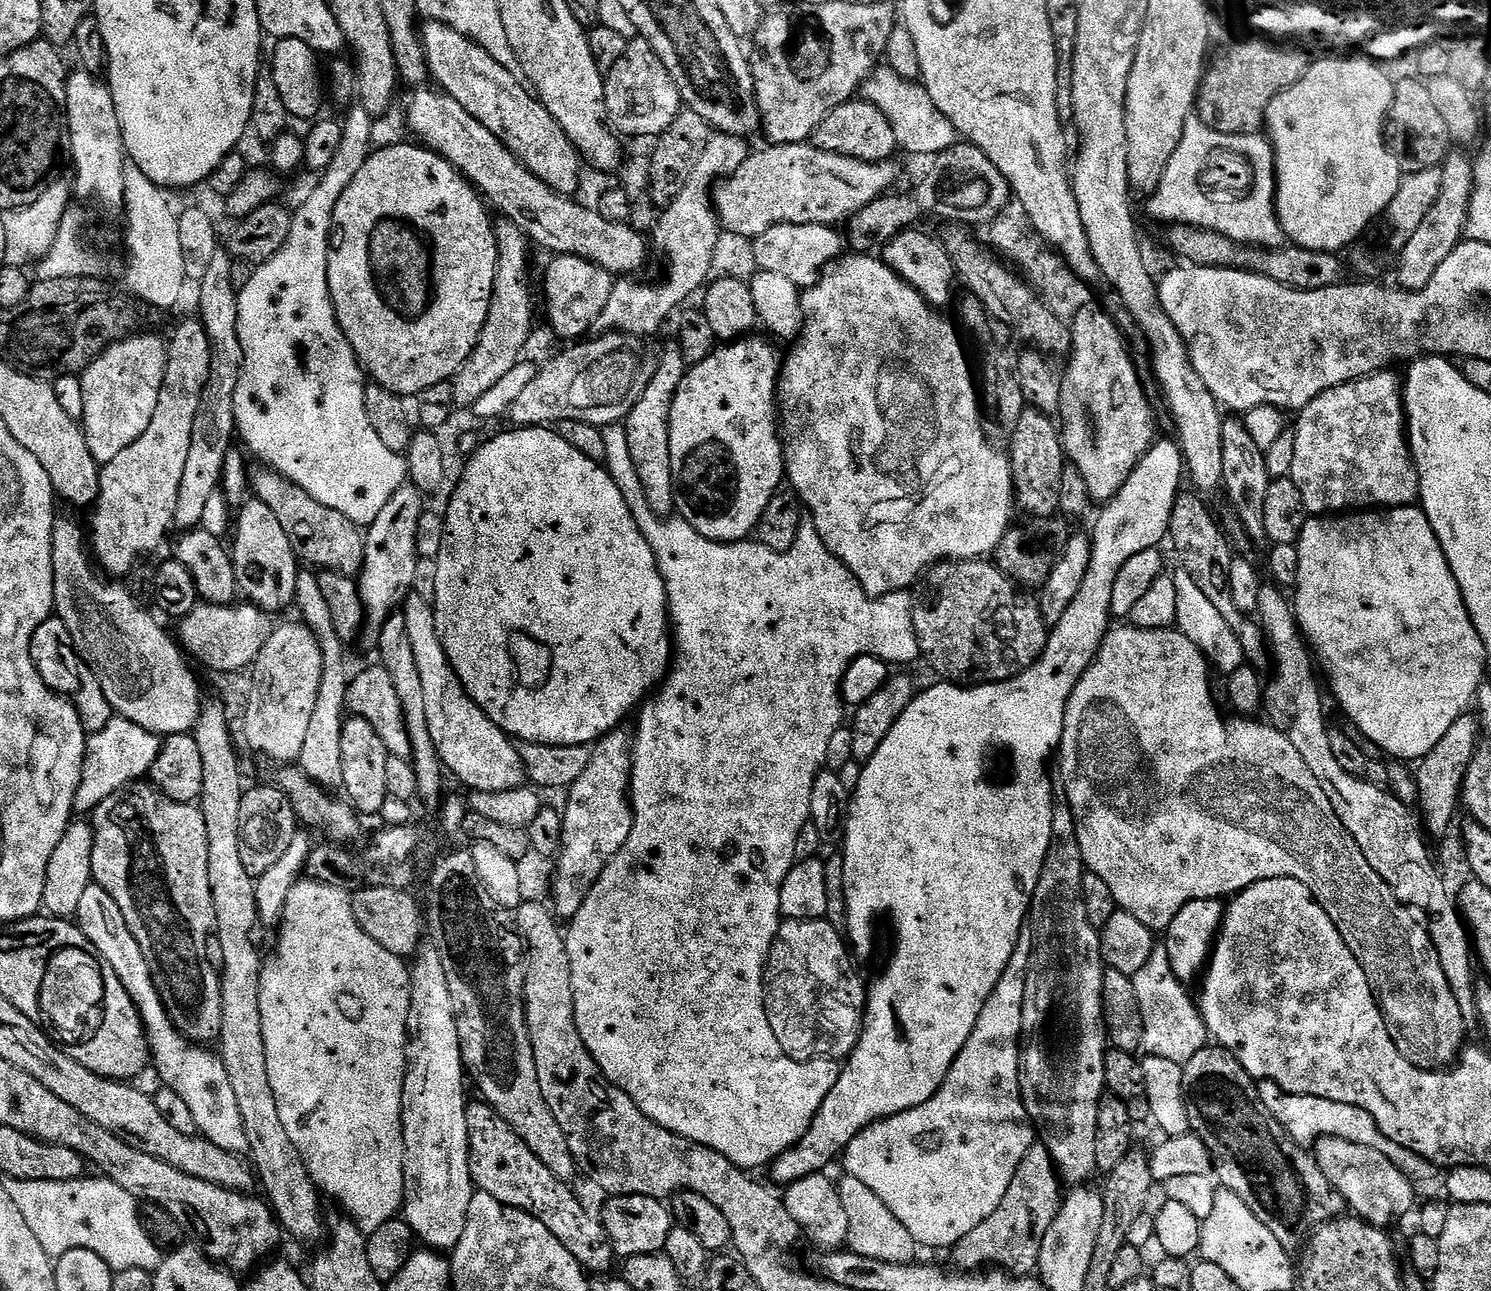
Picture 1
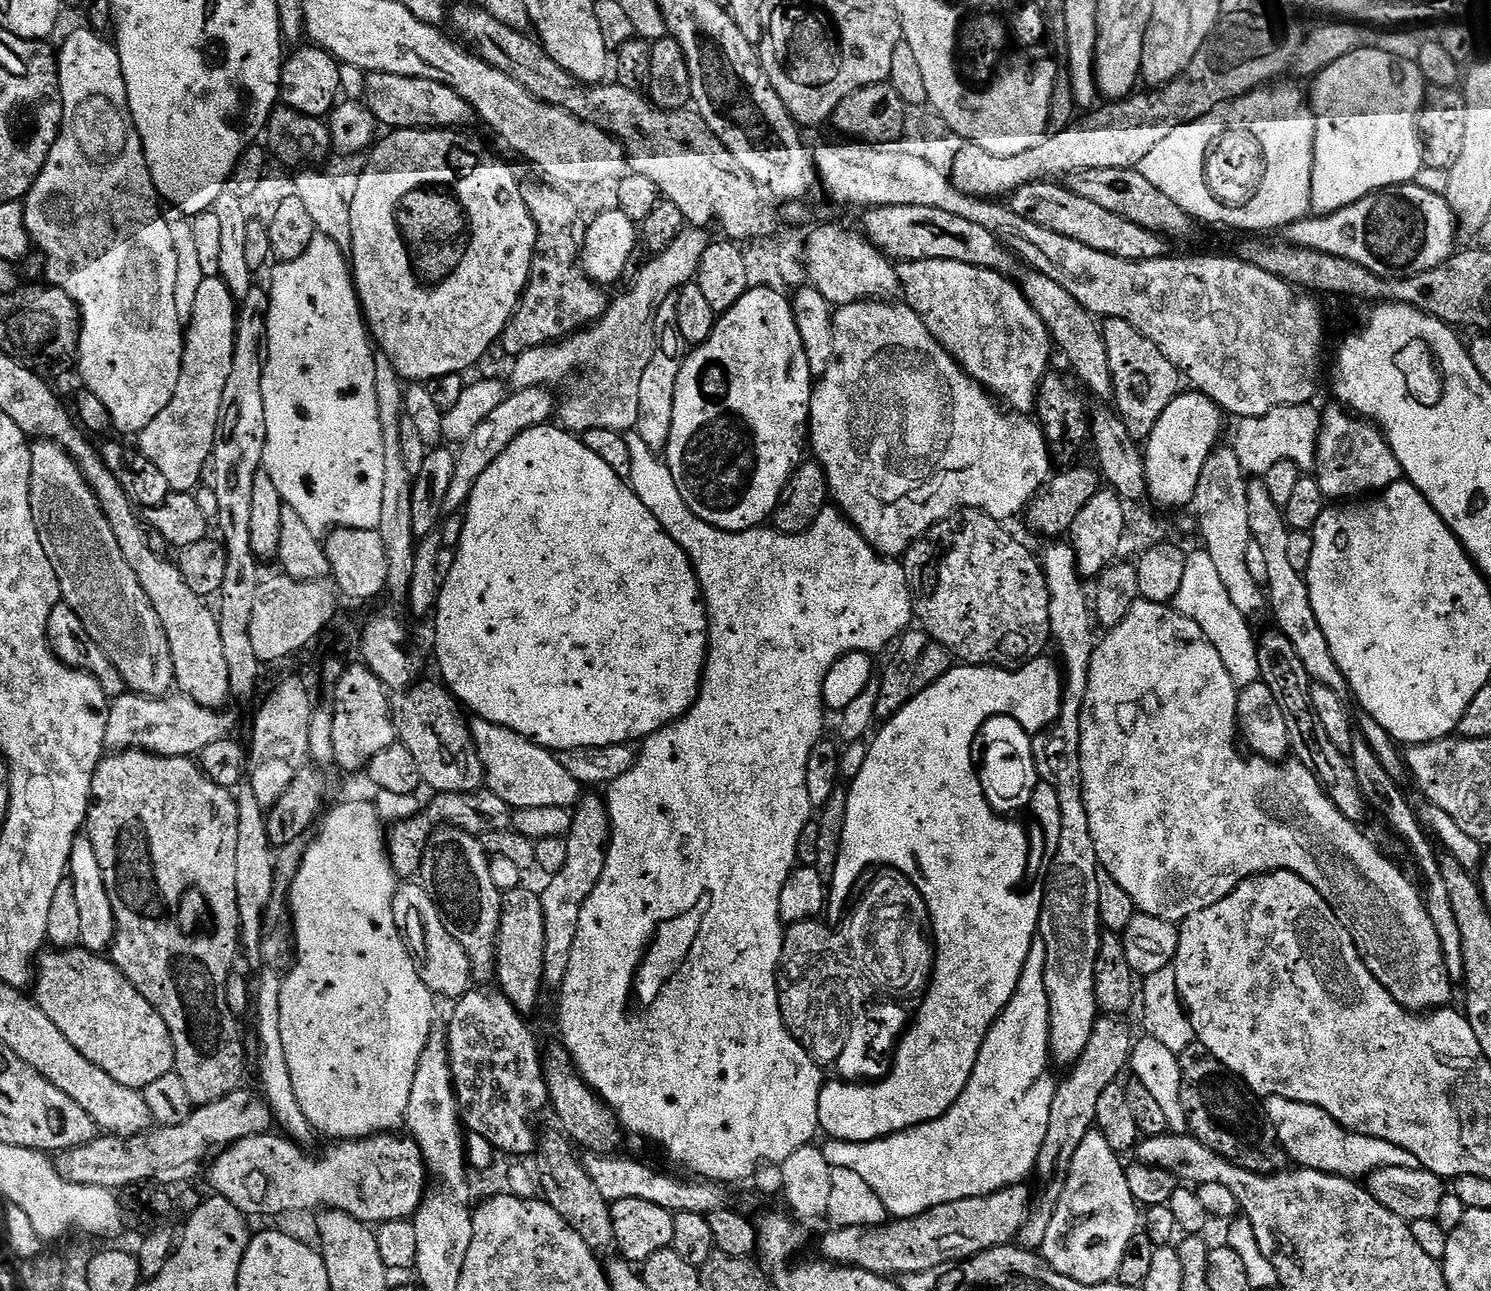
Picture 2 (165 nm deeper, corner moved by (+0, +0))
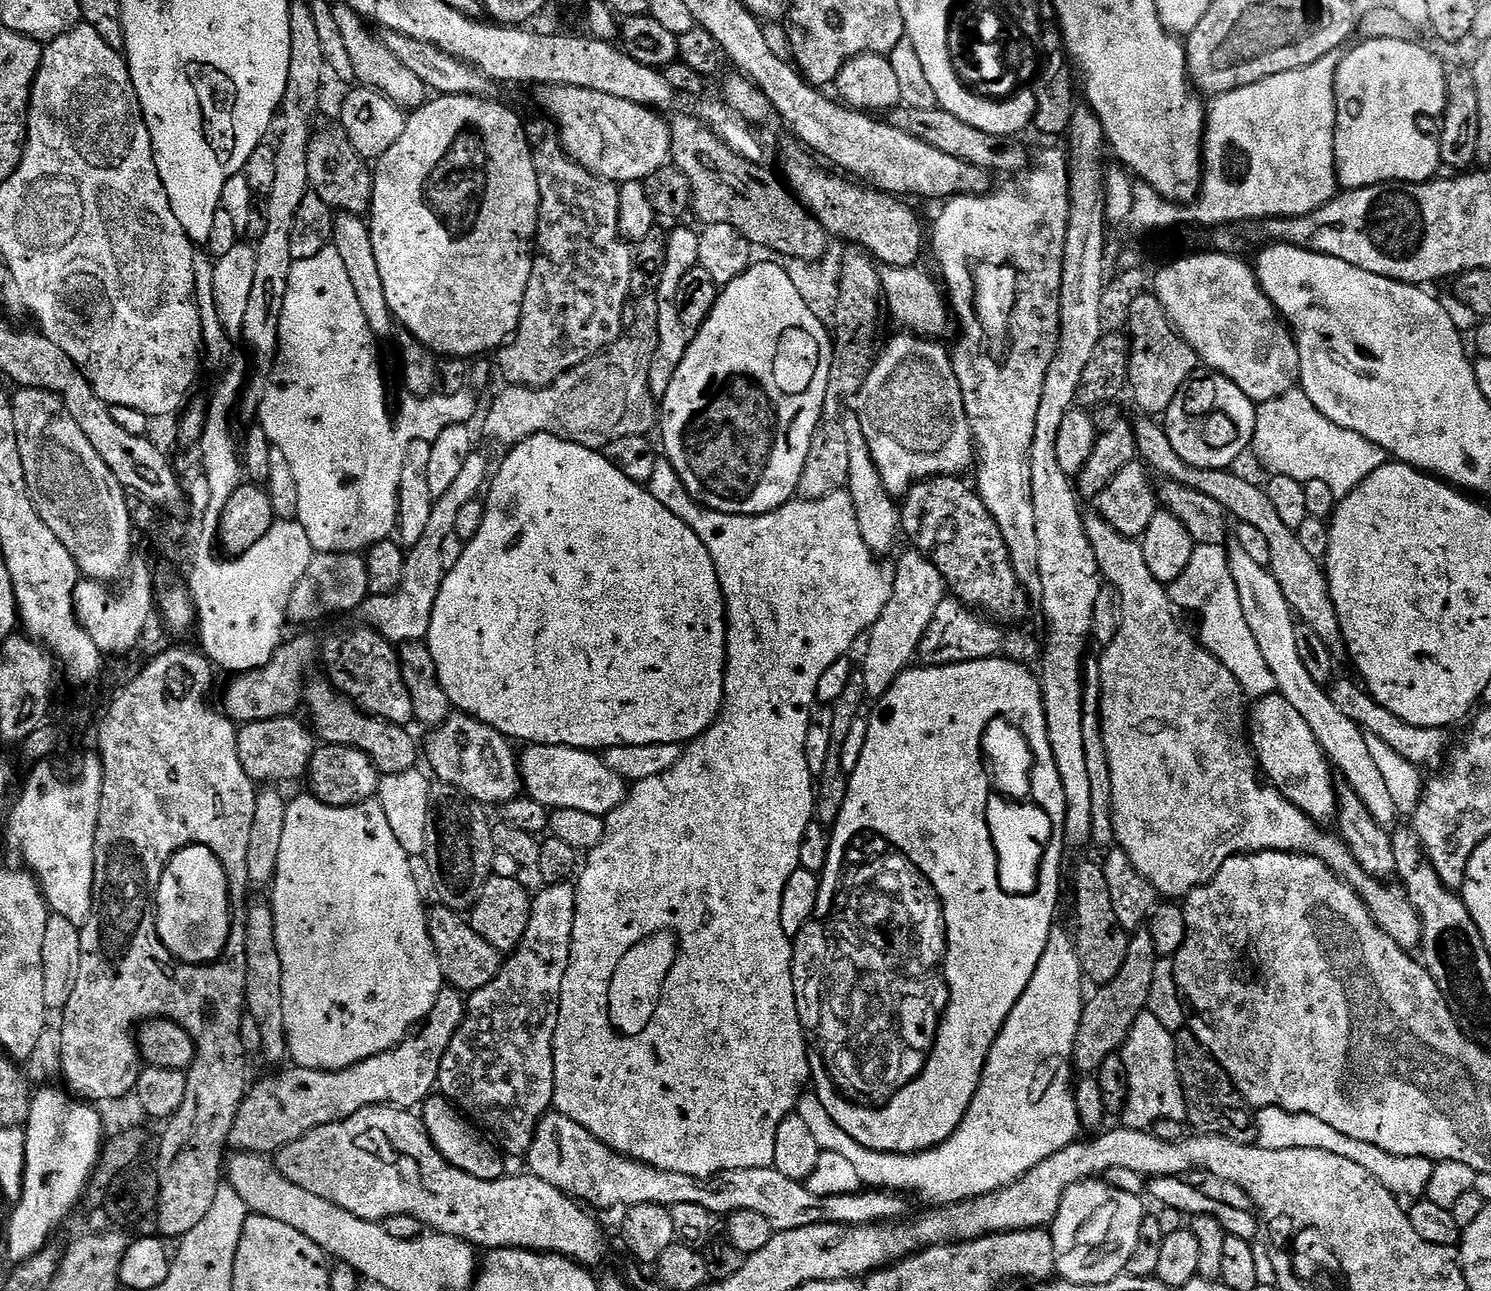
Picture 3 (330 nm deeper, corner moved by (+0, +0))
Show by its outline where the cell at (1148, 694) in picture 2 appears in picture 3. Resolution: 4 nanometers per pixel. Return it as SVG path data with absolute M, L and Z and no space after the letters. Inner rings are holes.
M1107 531L1091 533L1092 548L1096 551L1096 560L1100 563L1103 579L1107 583L1109 580L1120 591L1120 600L1124 603L1124 621L1122 619L1119 621L1116 640L1106 648L1103 653L1105 654L1104 661L1100 664L1100 688L1104 691L1104 697L1100 700L1100 712L1104 718L1104 748L1108 754L1108 770L1112 774L1112 810L1114 812L1112 820L1116 826L1115 843L1123 848L1125 854L1132 860L1132 867L1153 884L1161 897L1174 898L1170 896L1188 896L1191 894L1192 888L1199 889L1208 881L1213 880L1220 867L1231 856L1254 852L1299 852L1306 856L1314 856L1355 888L1356 893L1363 898L1364 905L1371 910L1376 923L1395 944L1405 950L1419 949L1424 938L1424 926L1420 923L1416 907L1409 902L1407 892L1400 886L1387 888L1384 885L1387 883L1381 882L1377 877L1370 876L1361 870L1360 863L1356 861L1354 854L1339 835L1331 836L1330 833L1323 832L1320 829L1323 827L1317 821L1311 820L1301 808L1296 808L1291 804L1279 788L1266 782L1250 739L1250 720L1246 715L1246 704L1244 708L1246 697L1240 683L1236 681L1232 671L1219 658L1212 655L1193 633L1192 637L1180 625L1180 620L1176 617L1177 605L1174 603L1169 589L1161 584L1158 578L1154 578L1154 574L1150 574L1150 566L1146 566L1143 547L1135 539L1125 535L1123 531Z

